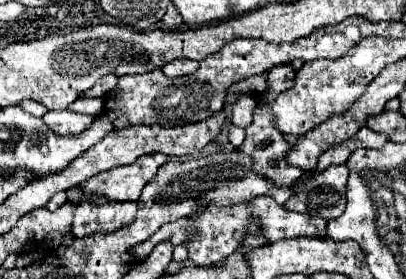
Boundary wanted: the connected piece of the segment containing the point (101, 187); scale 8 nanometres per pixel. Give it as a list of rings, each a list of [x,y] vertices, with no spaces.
[[[147,154],[133,164],[97,174],[95,178],[83,184],[83,190],[87,196],[99,194],[119,202],[135,202],[141,196],[145,184],[157,174],[159,166],[163,166],[165,162],[167,162],[165,154]]]

